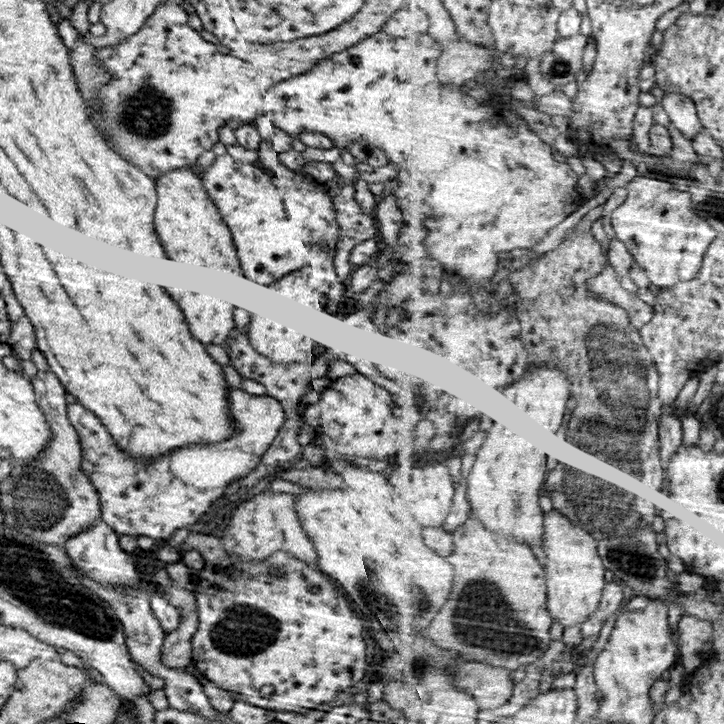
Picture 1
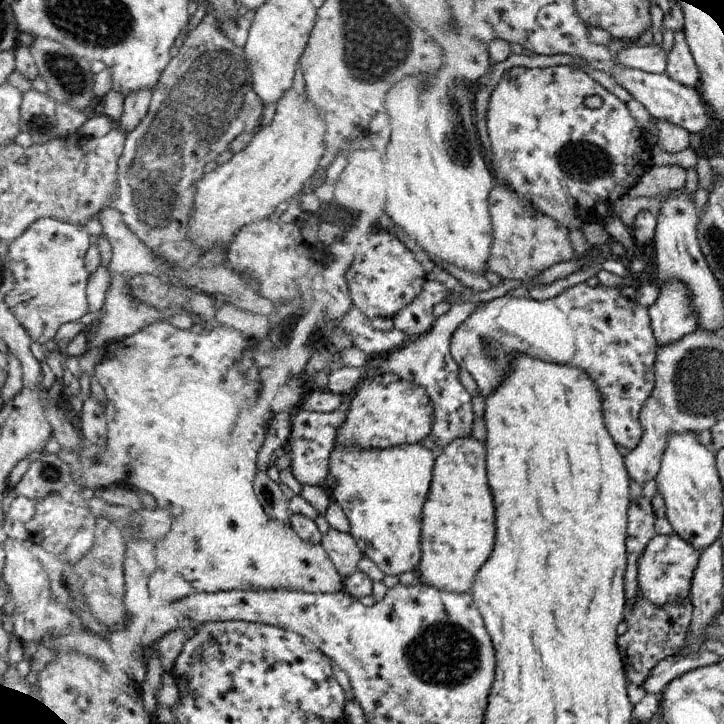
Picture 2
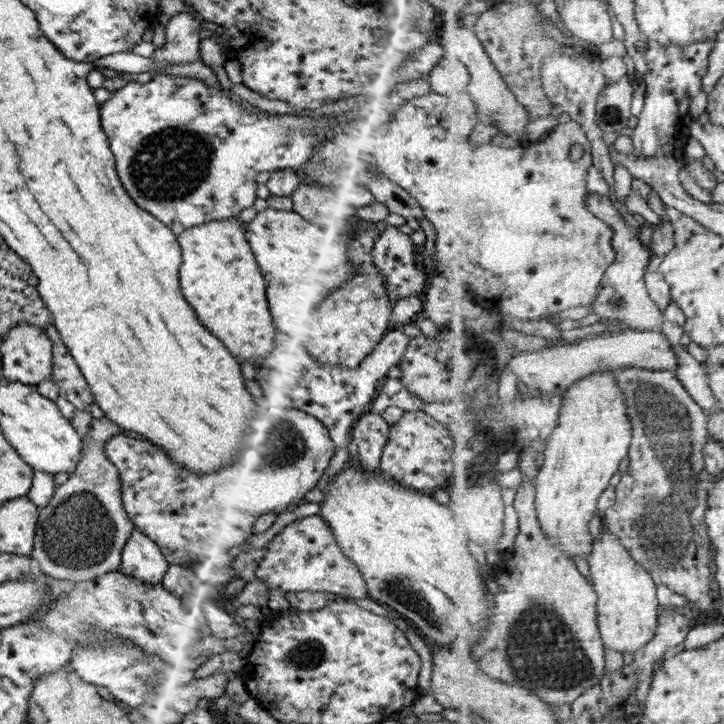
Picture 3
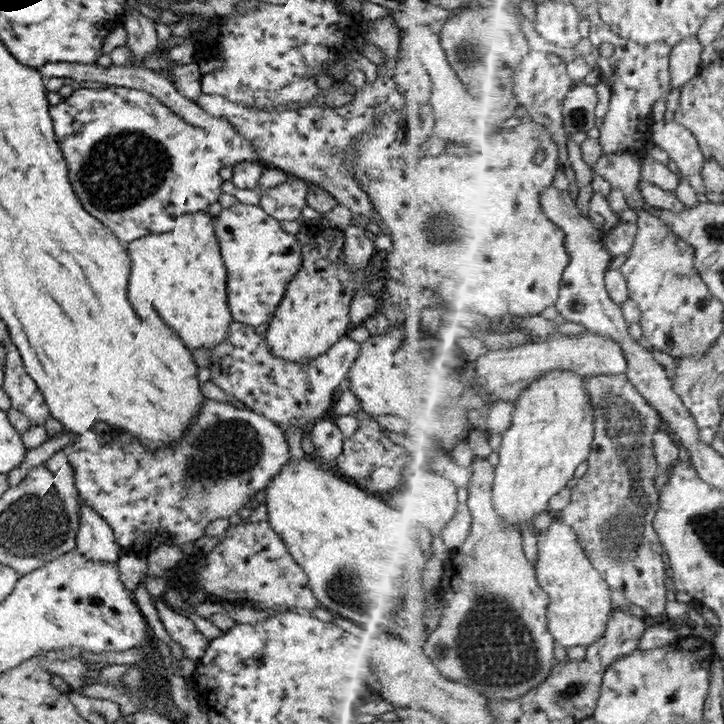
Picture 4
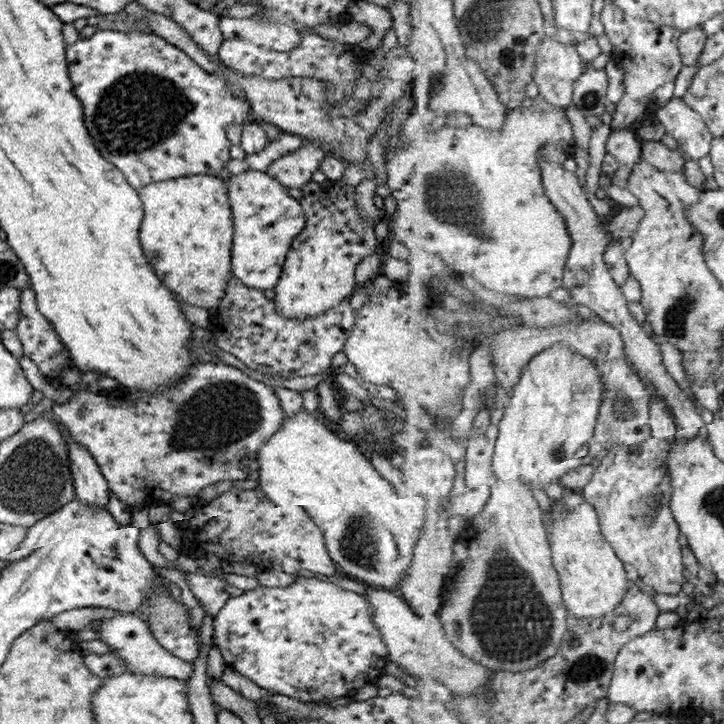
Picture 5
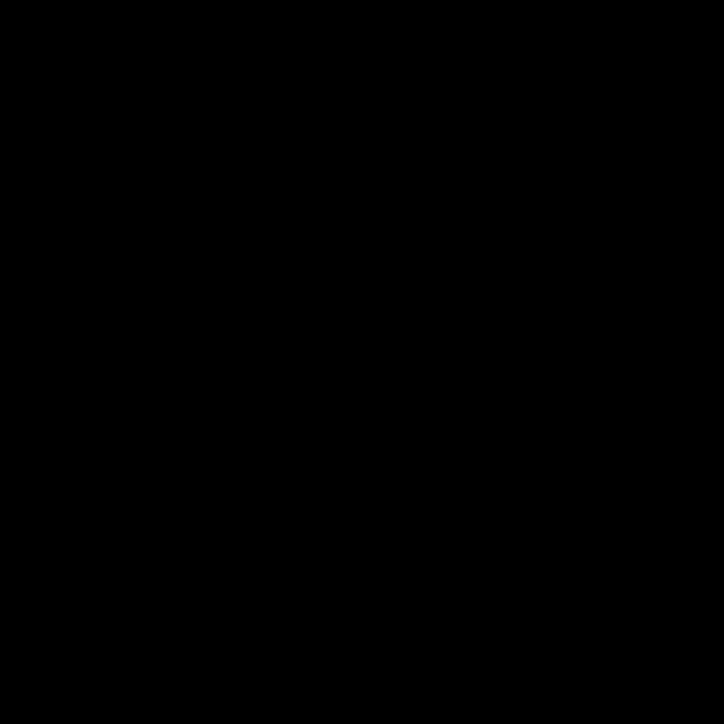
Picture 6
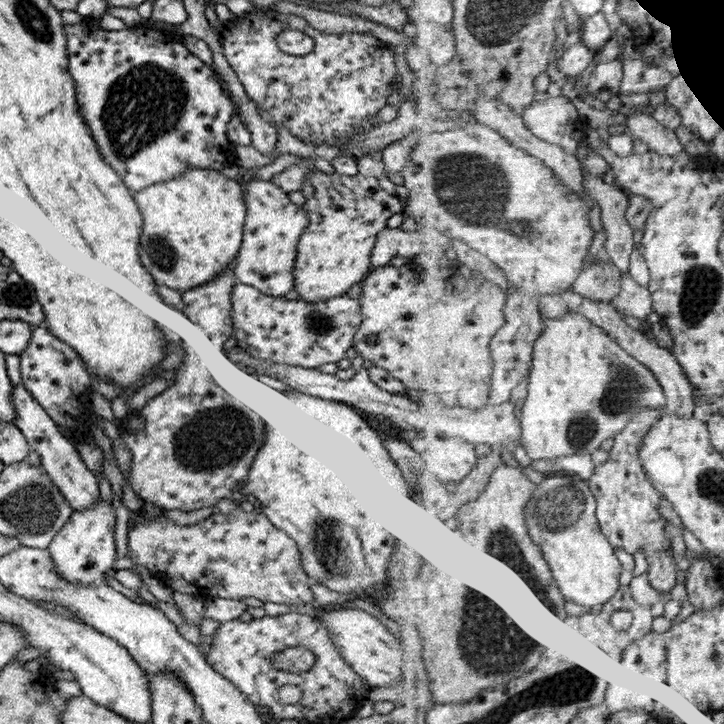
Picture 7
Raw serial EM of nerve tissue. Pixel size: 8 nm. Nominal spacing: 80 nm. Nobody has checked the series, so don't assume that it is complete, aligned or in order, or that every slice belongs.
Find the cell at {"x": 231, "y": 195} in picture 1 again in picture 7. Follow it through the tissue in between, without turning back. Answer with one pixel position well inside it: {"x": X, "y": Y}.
{"x": 273, "y": 226}

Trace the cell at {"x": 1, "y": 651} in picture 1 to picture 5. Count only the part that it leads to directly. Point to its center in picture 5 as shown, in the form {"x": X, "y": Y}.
{"x": 43, "y": 694}

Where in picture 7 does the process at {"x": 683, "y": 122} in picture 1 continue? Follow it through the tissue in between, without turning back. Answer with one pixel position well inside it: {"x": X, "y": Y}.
{"x": 699, "y": 111}

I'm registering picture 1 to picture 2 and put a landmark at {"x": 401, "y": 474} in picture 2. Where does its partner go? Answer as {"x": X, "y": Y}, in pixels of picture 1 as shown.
{"x": 267, "y": 249}

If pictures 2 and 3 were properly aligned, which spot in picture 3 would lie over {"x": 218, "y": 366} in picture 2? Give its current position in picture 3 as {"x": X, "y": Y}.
{"x": 514, "y": 293}

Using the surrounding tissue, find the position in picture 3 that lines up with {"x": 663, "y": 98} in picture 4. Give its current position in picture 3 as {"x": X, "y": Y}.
{"x": 701, "y": 95}

